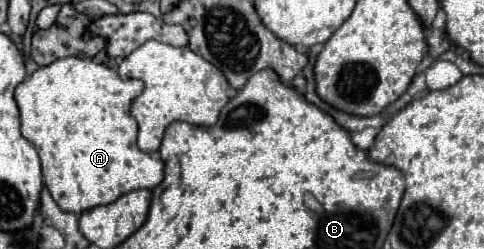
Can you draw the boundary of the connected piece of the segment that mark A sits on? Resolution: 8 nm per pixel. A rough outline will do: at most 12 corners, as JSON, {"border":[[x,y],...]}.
{"border":[[60,58],[16,88],[22,136],[66,212],[154,190],[122,80]]}

